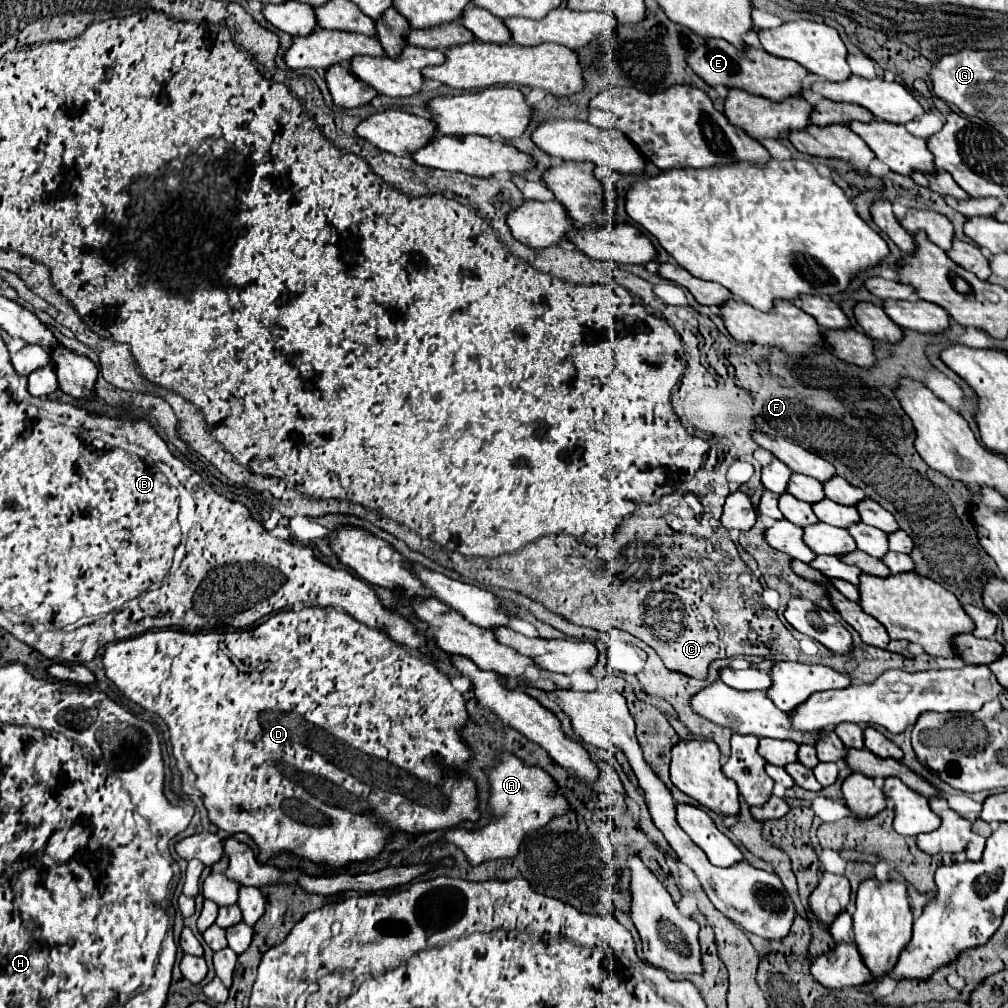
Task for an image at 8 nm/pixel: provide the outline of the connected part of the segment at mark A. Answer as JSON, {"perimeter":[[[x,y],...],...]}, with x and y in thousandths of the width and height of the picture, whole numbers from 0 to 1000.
{"perimeter":[[[497,752],[499,756],[485,764],[487,772],[487,804],[491,813],[481,819],[479,823],[463,825],[461,821],[451,821],[441,827],[443,835],[453,837],[457,843],[461,843],[467,857],[477,857],[491,851],[507,851],[515,843],[515,835],[519,833],[519,827],[527,823],[539,821],[551,808],[559,808],[563,804],[563,796],[559,796],[557,788],[551,786],[551,776],[547,776],[545,768],[531,762],[531,760],[519,760],[513,752]]]}

